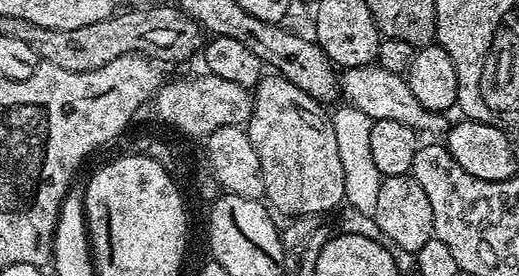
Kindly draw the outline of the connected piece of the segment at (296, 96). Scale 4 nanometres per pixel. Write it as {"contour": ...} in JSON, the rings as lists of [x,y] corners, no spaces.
{"contour":[[[275,73],[261,76],[253,90],[251,117],[247,121],[245,131],[250,137],[255,153],[258,154],[259,167],[262,169],[263,196],[277,214],[280,212],[294,217],[318,215],[343,202],[345,178],[331,116],[308,110],[319,105],[319,100],[310,97],[306,91],[298,89],[292,82]]]}

